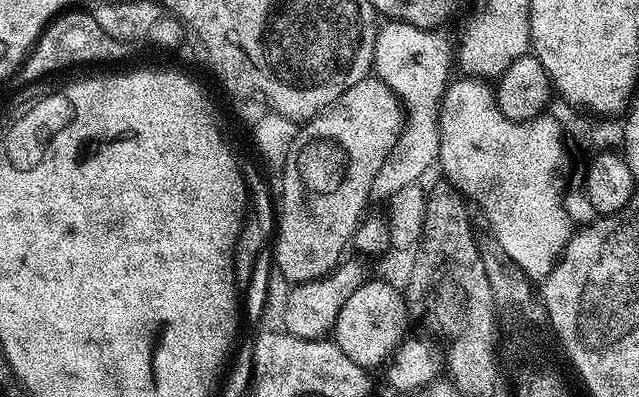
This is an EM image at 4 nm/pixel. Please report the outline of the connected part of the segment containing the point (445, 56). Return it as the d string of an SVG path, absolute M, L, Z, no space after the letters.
M392 20L378 29L372 69L401 101L403 121L399 140L395 140L395 148L387 152L387 160L383 160L383 168L379 168L373 181L374 199L389 200L399 188L418 185L421 177L432 166L434 169L438 165L441 156L441 101L449 87L449 73L453 66L455 70L455 46L453 48L448 36L440 32L437 28L424 30Z

